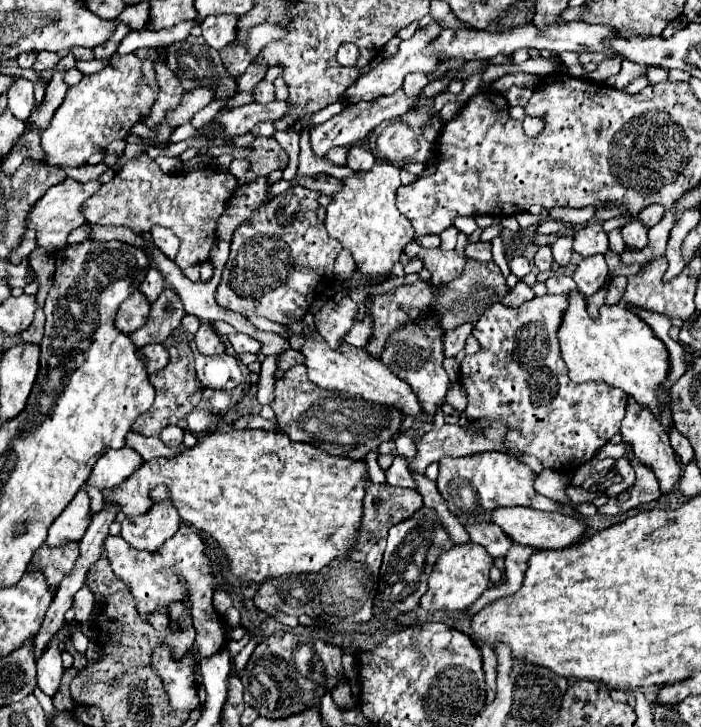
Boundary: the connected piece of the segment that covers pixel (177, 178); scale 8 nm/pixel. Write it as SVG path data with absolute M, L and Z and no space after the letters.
M141 155L129 159L113 181L105 183L101 191L85 203L85 219L99 225L127 225L137 233L147 233L153 225L163 225L179 237L181 247L175 263L185 269L209 261L211 247L217 241L217 219L225 211L237 185L239 181L231 173L217 171L211 165L195 171L163 173L149 155Z

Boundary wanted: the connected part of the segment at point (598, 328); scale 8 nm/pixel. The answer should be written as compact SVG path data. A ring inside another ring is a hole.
M579 291L569 293L569 311L565 311L565 319L559 331L561 357L569 367L569 377L573 383L607 383L609 387L623 389L637 403L645 405L659 419L667 409L671 411L673 399L669 389L663 389L663 381L669 377L671 363L669 351L665 343L643 323L637 319L633 311L621 305L605 305L597 319L591 319L587 313L585 297ZM661 393L667 393L665 401Z

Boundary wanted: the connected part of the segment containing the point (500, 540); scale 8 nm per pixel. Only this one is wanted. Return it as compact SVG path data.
M481 523L481 525L473 525L473 527L465 527L469 531L471 541L483 545L493 557L505 557L507 551L513 547L511 539L499 531L499 527L495 523Z

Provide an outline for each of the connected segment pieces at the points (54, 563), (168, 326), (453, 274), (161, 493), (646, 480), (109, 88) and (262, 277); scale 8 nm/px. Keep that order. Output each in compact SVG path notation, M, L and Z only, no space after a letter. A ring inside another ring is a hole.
M71 541L61 547L51 547L45 543L41 551L33 555L27 571L43 573L50 589L56 590L61 581L73 571L77 557L79 557L79 541Z
M165 289L159 299L151 305L149 323L145 327L131 333L131 339L137 343L137 347L145 347L149 343L165 341L173 335L175 329L181 327L181 321L185 317L183 303L179 295L173 289Z
M417 241L409 243L409 247L405 247L405 253L411 259L417 257L423 261L425 269L431 271L431 285L433 287L441 287L441 285L457 279L467 265L467 257L457 251L443 251L441 247L425 249L425 247L419 247Z
M157 485L149 495L153 501L151 509L139 517L123 519L121 537L135 549L157 551L161 543L177 533L181 517L173 507L165 485Z
M631 459L631 463L637 473L635 485L629 491L621 493L619 499L609 499L607 505L599 507L599 515L617 515L621 511L627 511L631 507L637 507L641 503L655 501L661 497L661 491L657 491L657 479L653 479L653 471L649 471L647 467L641 467L637 459Z
M133 53L113 55L111 65L99 73L85 75L75 87L69 87L63 105L53 115L47 131L41 135L43 163L57 167L81 167L93 153L105 149L113 139L127 137L133 123L149 111L157 99L153 63L139 61Z
M293 185L287 191L273 197L269 205L261 207L261 211L253 213L249 223L243 223L239 227L237 235L233 235L231 255L227 259L221 285L217 289L217 303L221 303L221 307L233 309L245 317L257 315L285 325L303 319L303 315L309 311L311 303L317 297L319 285L327 285L335 277L333 265L343 249L341 243L329 239L325 223L317 219L319 197L319 191L307 189L303 185Z

